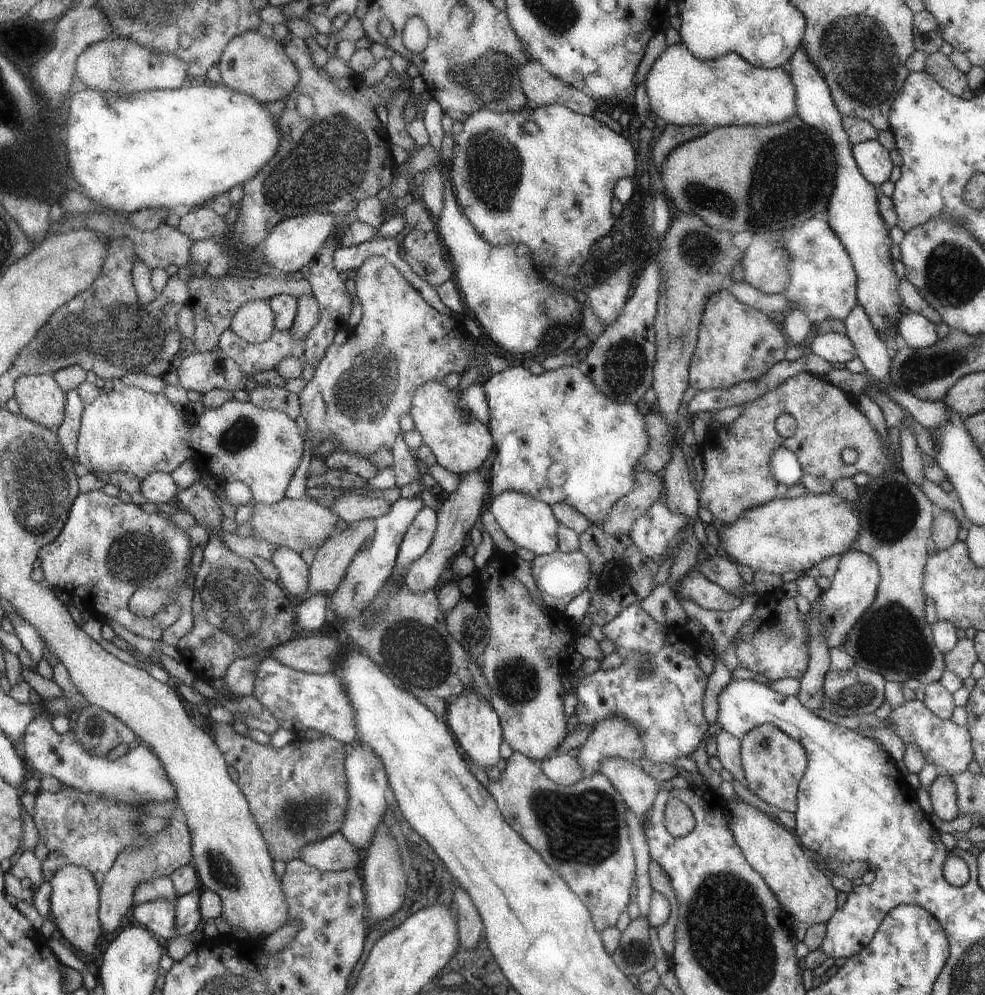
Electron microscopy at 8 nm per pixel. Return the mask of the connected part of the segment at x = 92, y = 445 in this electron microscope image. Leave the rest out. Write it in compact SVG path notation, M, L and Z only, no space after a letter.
M120 380L115 381L115 386L112 388L111 392L106 390L94 404L87 405L83 416L83 426L80 434L80 454L78 454L78 458L79 461L82 464L85 464L92 473L95 473L96 470L107 473L132 472L134 473L134 476L137 476L140 479L152 474L152 472L160 471L171 473L176 467L180 466L182 462L186 462L186 460L194 460L199 467L199 471L203 473L206 472L222 484L232 483L234 481L246 482L252 489L252 498L256 500L256 503L272 506L284 499L284 492L286 492L286 488L288 488L288 484L290 484L292 475L296 472L295 469L298 468L298 465L300 464L302 452L304 452L304 438L302 438L302 434L300 434L300 428L298 428L298 424L296 424L295 420L292 420L287 414L282 414L282 412L260 408L250 401L240 402L236 399L232 399L218 408L206 409L203 415L194 418L189 413L180 414L174 407L174 404L172 404L164 394L152 394L152 392L142 390L142 388L126 386L126 384Z

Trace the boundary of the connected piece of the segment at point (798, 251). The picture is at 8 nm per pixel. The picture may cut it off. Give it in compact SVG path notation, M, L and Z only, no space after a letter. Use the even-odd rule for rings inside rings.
M814 218L806 224L782 228L780 238L786 252L790 252L790 284L784 293L786 306L804 312L812 325L826 319L844 321L858 304L857 271L850 253L828 221Z

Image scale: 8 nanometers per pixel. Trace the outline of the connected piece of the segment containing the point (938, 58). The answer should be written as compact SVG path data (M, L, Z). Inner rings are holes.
M940 51L927 55L925 71L954 96L962 96L968 87L967 75L960 72L950 57Z

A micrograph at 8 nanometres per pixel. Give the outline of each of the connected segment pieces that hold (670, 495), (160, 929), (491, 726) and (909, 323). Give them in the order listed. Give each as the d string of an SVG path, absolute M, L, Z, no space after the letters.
M674 448L673 458L662 472L666 484L664 503L673 513L690 518L693 524L699 518L698 508L701 504L699 494L690 482L686 457L680 448Z
M156 898L135 906L134 917L144 927L154 933L158 939L166 941L176 937L175 900Z
M464 690L458 698L449 703L445 718L450 724L450 730L457 736L458 744L468 754L472 765L477 768L492 768L500 760L500 744L502 744L502 726L497 710L486 700L478 696L474 690Z
M905 310L898 319L897 331L908 347L914 350L925 349L938 342L936 325L921 314Z

